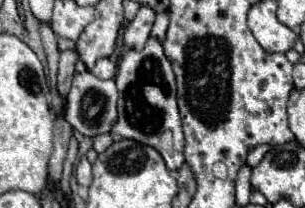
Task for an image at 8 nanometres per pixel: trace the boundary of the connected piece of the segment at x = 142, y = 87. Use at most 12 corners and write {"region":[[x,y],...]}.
{"region":[[163,42],[119,60],[111,132],[185,162],[177,82]]}

